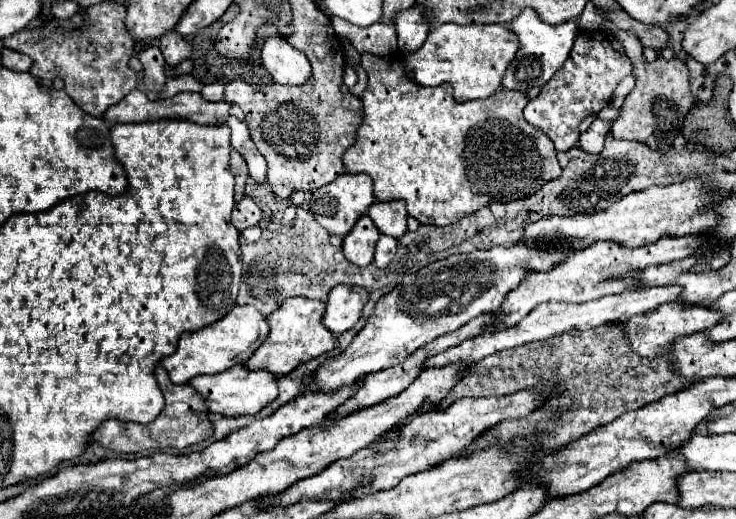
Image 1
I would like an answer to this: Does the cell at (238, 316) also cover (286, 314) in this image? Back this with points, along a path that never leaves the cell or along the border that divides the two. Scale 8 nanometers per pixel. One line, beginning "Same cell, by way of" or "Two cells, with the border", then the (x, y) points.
Two cells, with the border (244, 364), (257, 350), (257, 347), (269, 336), (270, 329), (266, 318)

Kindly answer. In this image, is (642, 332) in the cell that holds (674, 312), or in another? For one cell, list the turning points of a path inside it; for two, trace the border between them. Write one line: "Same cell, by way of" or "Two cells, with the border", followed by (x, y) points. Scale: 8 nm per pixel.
Same cell, by way of (648, 325)

